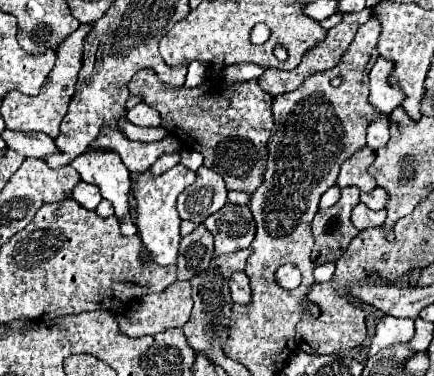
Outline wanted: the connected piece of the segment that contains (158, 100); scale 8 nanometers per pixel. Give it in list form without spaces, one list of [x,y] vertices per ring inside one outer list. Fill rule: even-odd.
[[[139,70],[131,82],[129,92],[139,96],[145,104],[161,114],[161,126],[181,140],[183,148],[197,150],[205,158],[205,166],[221,174],[227,190],[253,194],[265,176],[267,140],[273,128],[271,96],[263,92],[257,80],[227,86],[221,74],[209,74],[197,88],[171,88],[163,84],[153,70]]]

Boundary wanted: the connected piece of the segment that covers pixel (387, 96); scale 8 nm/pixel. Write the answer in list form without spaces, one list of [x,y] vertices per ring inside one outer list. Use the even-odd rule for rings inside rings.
[[[383,58],[383,62],[377,62],[371,68],[371,104],[377,106],[381,112],[385,110],[387,114],[399,106],[405,98],[404,93],[391,84],[391,70],[393,62]]]

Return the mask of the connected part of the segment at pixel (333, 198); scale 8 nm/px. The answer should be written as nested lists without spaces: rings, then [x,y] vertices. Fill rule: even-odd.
[[[331,186],[323,196],[321,196],[319,209],[324,210],[327,208],[331,208],[337,200],[339,200],[339,196],[341,196],[341,190],[337,188],[337,186]]]

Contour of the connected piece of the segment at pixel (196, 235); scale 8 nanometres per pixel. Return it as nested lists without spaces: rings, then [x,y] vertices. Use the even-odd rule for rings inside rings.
[[[199,224],[189,236],[181,240],[181,254],[177,260],[177,280],[189,280],[205,270],[213,256],[213,236]]]

